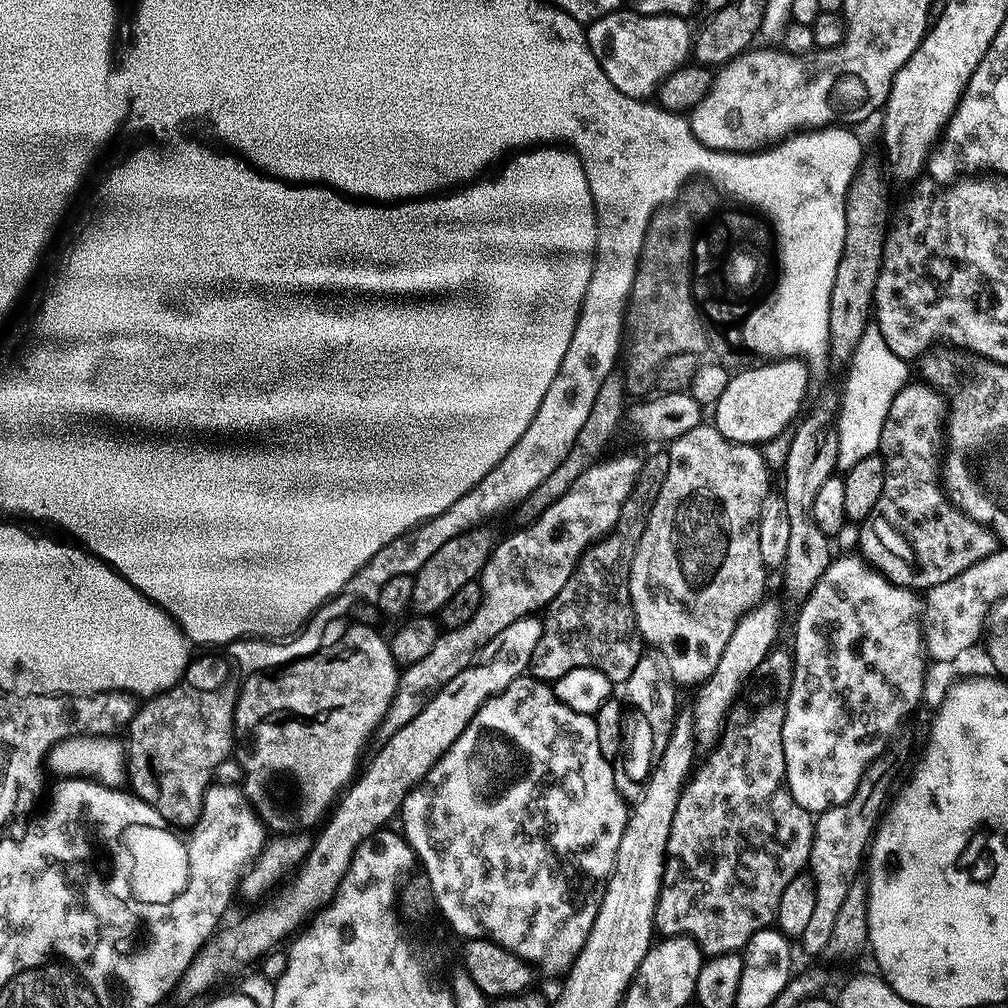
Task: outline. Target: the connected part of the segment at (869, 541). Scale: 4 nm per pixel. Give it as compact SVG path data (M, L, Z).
M919 383L905 384L902 390L898 390L894 402L890 402L890 414L886 414L878 449L879 455L884 457L882 494L868 519L859 525L859 551L864 559L892 584L900 584L903 588L913 590L931 590L939 583L961 576L967 568L994 554L998 541L991 528L978 523L967 516L959 506L950 503L938 483L942 476L942 460L938 452L936 456L936 447L939 444L941 447L942 444L942 413L946 408L946 400L936 393L939 391L931 383Z

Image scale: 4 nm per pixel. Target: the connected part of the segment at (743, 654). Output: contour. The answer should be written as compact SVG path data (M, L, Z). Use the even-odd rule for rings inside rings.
M765 598L740 619L738 626L734 626L734 634L730 634L730 642L726 642L726 650L722 650L722 658L718 658L714 674L710 674L710 678L695 691L696 701L692 704L690 719L701 745L715 745L728 719L728 713L742 691L742 685L777 643L776 634L780 630L780 619L783 616L779 602Z

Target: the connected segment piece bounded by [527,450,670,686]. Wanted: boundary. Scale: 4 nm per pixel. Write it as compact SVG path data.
M667 451L652 452L643 457L640 472L636 476L630 494L622 502L620 516L616 519L615 527L610 532L599 537L588 545L576 561L576 568L570 574L570 578L562 590L548 604L542 612L542 636L532 651L532 657L528 662L527 671L537 680L553 682L564 676L575 667L592 667L594 670L606 674L606 678L612 680L613 685L620 686L630 678L634 666L642 653L642 641L636 630L636 619L632 609L632 599L628 589L628 575L632 565L632 555L642 538L642 530L646 530L648 515L652 509L652 503L656 500L658 490L662 490L662 482L666 482L666 470L670 470L670 458Z

